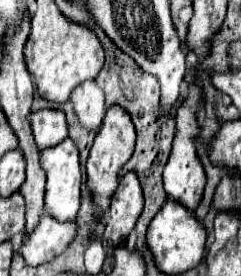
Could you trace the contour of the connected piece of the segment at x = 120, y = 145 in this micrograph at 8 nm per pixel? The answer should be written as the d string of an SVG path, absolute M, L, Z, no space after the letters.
M111 105L105 113L105 119L95 135L89 159L87 159L87 185L93 193L95 203L101 205L99 217L103 217L103 211L109 207L109 199L117 187L119 181L119 169L129 161L133 147L135 147L135 125L131 121L131 115L121 105Z

